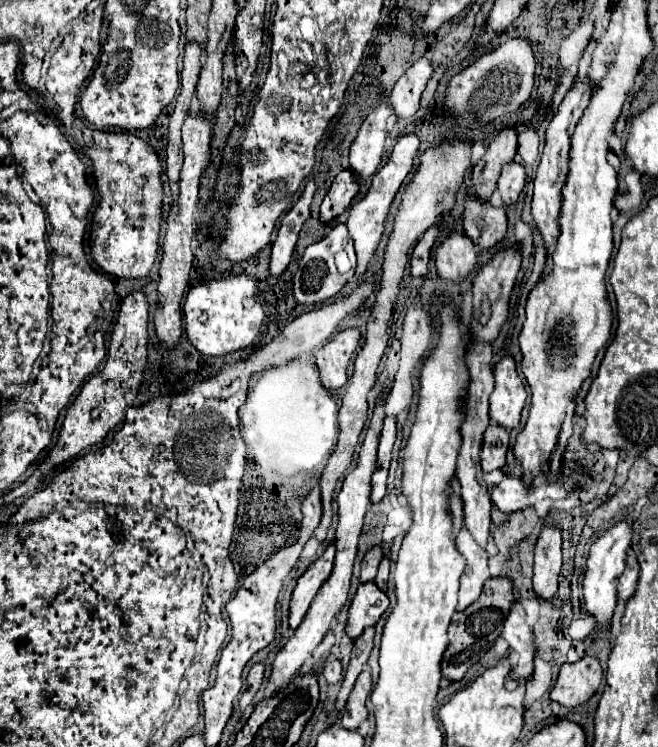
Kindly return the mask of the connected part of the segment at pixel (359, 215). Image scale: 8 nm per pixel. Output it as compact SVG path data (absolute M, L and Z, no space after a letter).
M406 134L406 136L402 136L402 138L396 142L396 146L394 146L394 150L392 150L392 154L390 154L386 166L382 166L382 168L374 174L372 186L370 186L370 190L366 192L366 196L350 208L350 218L346 220L346 228L348 228L348 232L350 232L352 240L354 240L356 254L358 254L356 276L362 276L362 274L366 272L366 266L368 266L372 254L374 254L376 248L378 248L378 242L380 242L382 232L384 232L384 220L386 220L388 208L390 208L390 204L392 204L396 192L400 190L402 182L406 180L406 176L410 174L410 170L412 170L412 166L414 166L414 160L416 160L416 156L418 156L418 146L420 146L420 140L416 138L416 134Z

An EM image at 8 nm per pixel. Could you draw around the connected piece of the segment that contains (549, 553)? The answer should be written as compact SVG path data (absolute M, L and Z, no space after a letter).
M546 522L534 550L534 590L542 598L552 598L558 590L562 568L562 534L552 522Z

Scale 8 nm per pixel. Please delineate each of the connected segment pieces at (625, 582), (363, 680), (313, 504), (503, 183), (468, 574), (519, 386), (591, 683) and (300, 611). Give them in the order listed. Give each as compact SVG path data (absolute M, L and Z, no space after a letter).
M630 554L626 558L626 568L620 576L620 586L618 586L618 598L620 600L628 600L634 590L636 590L636 582L638 582L638 572L640 572L640 566L638 566L638 560L634 554Z
M362 672L358 676L354 690L350 692L350 698L348 698L348 704L346 704L348 716L340 716L340 724L346 730L356 730L368 718L366 700L370 696L370 690L372 690L372 676L368 672Z
M314 488L306 500L302 502L302 514L304 514L304 522L302 522L302 534L314 534L314 530L318 528L320 516L322 516L322 502L320 502L320 488Z
M518 162L504 164L502 174L498 178L498 192L502 196L502 202L514 204L520 198L524 182L526 182L526 174L524 174L522 164L518 164Z
M466 526L460 528L456 542L458 542L458 550L466 558L466 568L460 578L460 594L458 594L458 610L462 612L480 596L484 582L490 578L490 570L488 570L490 556L486 550L482 550L482 546L476 544L476 540L470 536Z
M504 356L494 366L494 380L496 386L490 394L490 418L492 422L512 430L520 424L520 412L528 394L510 356Z
M582 658L574 664L562 664L558 680L550 690L550 700L574 708L588 702L602 682L602 668L596 658Z
M330 544L326 548L326 552L298 578L298 584L290 598L290 616L288 616L290 630L296 630L300 626L300 622L302 622L304 614L308 612L314 596L318 594L322 582L326 582L326 578L330 576L334 554L336 554L334 544Z

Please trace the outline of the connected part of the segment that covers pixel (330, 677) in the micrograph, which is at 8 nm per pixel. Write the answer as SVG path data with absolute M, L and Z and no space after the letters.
M324 662L324 672L322 674L324 674L328 684L336 684L336 682L340 682L344 678L340 662Z

